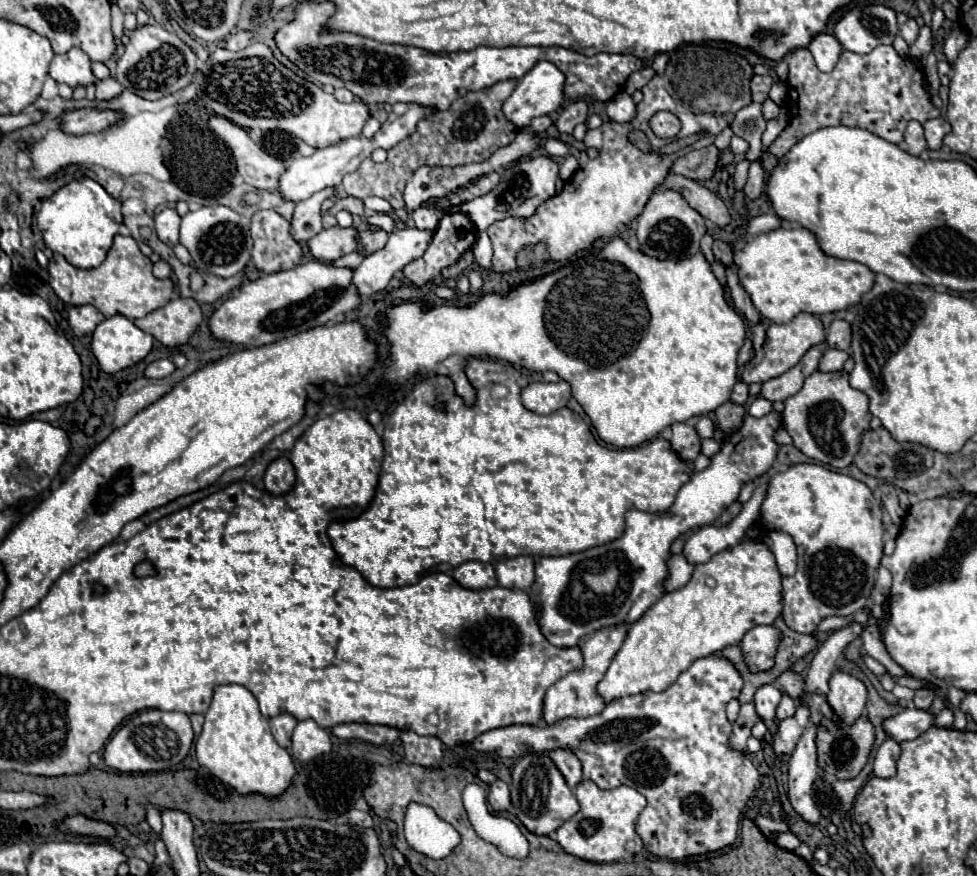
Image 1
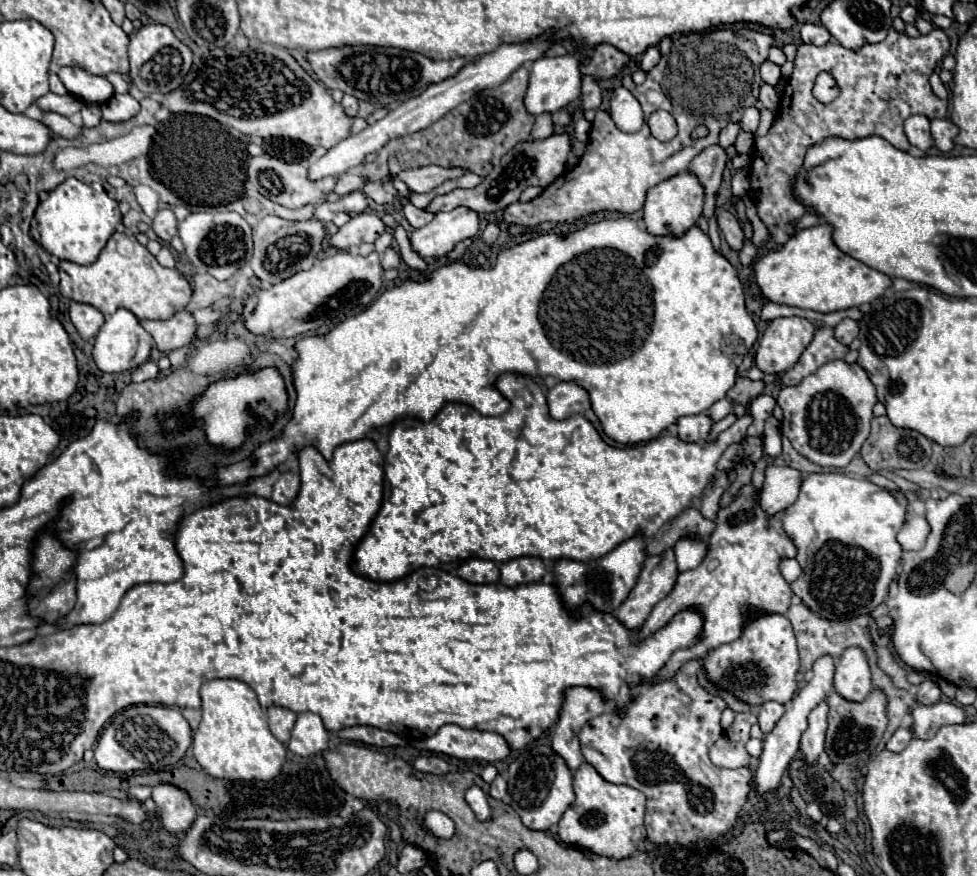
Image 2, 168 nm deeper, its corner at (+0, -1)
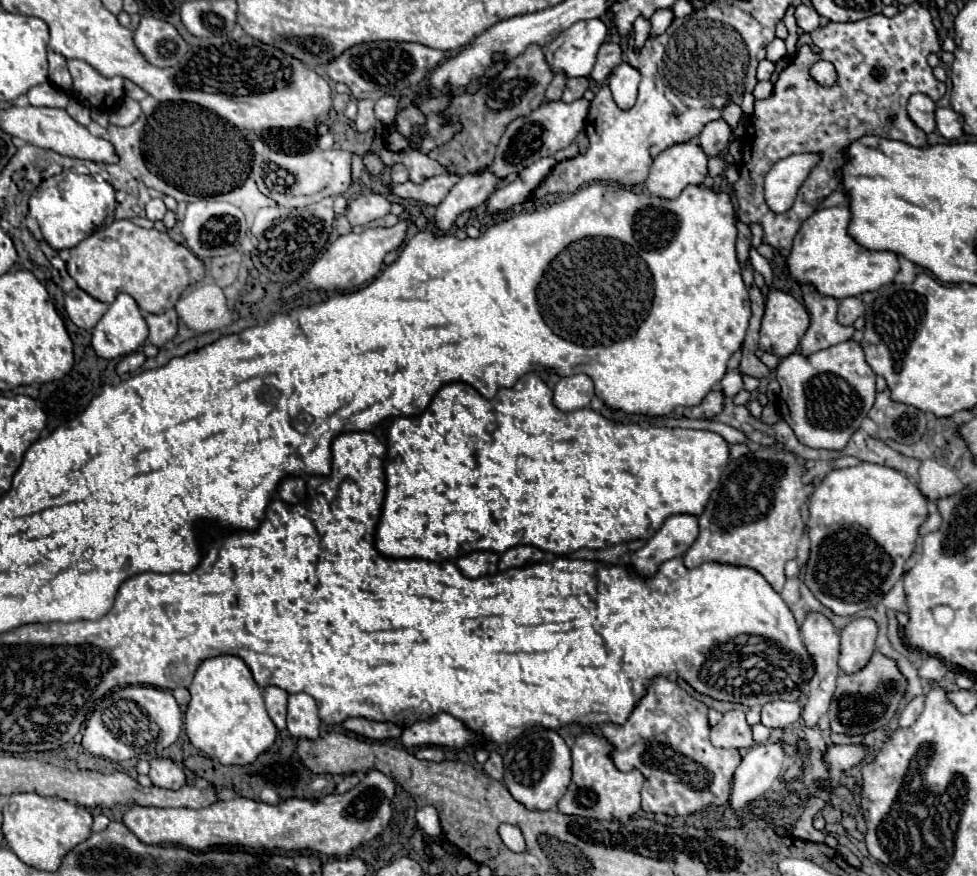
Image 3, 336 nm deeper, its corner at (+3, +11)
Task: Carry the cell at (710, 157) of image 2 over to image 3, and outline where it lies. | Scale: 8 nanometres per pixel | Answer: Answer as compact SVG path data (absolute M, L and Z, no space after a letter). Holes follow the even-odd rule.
M716 119L704 127L704 131L698 137L698 143L704 149L704 153L712 157L712 155L720 155L726 151L730 135L732 135L730 125L724 119Z

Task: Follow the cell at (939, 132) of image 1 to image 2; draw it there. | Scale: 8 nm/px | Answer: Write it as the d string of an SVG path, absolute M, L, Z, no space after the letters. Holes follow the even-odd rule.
M933 119L931 121L931 135L935 141L935 147L941 151L953 149L953 139L957 135L957 127L949 119Z

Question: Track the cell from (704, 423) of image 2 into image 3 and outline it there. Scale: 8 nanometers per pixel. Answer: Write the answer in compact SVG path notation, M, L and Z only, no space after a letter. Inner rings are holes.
M720 389L710 391L704 401L696 407L686 407L682 413L690 419L710 419L714 415L718 415L724 409L724 393Z

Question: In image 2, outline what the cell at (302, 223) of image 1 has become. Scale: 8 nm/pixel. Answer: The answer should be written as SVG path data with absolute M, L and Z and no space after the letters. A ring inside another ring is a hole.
M343 173L343 175L339 175L333 193L335 195L347 195L347 193L357 191L361 187L363 187L363 179L359 173Z

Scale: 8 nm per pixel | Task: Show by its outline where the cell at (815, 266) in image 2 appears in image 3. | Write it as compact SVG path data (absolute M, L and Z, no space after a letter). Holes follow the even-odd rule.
M846 205L818 209L810 219L806 219L794 239L792 253L788 257L788 275L798 283L812 283L822 295L836 299L858 297L866 291L876 291L882 285L894 281L900 265L892 251L870 251L858 245L848 235L852 213Z

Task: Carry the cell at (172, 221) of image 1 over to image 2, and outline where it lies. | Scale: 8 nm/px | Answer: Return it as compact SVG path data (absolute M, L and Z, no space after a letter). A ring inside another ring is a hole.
M161 209L153 219L153 231L161 241L171 241L177 235L177 217L171 209Z

